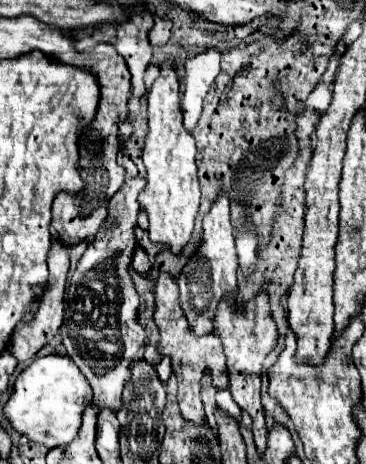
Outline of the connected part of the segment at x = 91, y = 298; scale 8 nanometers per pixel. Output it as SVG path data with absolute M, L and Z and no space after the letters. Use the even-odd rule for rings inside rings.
M132 177L118 189L108 205L108 223L88 243L88 249L68 285L64 323L60 327L62 345L92 385L96 397L94 405L98 411L102 407L112 407L114 411L122 407L122 391L130 379L128 365L134 359L140 359L146 347L146 333L136 321L140 299L128 275L128 265L136 247L136 217L142 209L138 195L144 185L146 179Z

